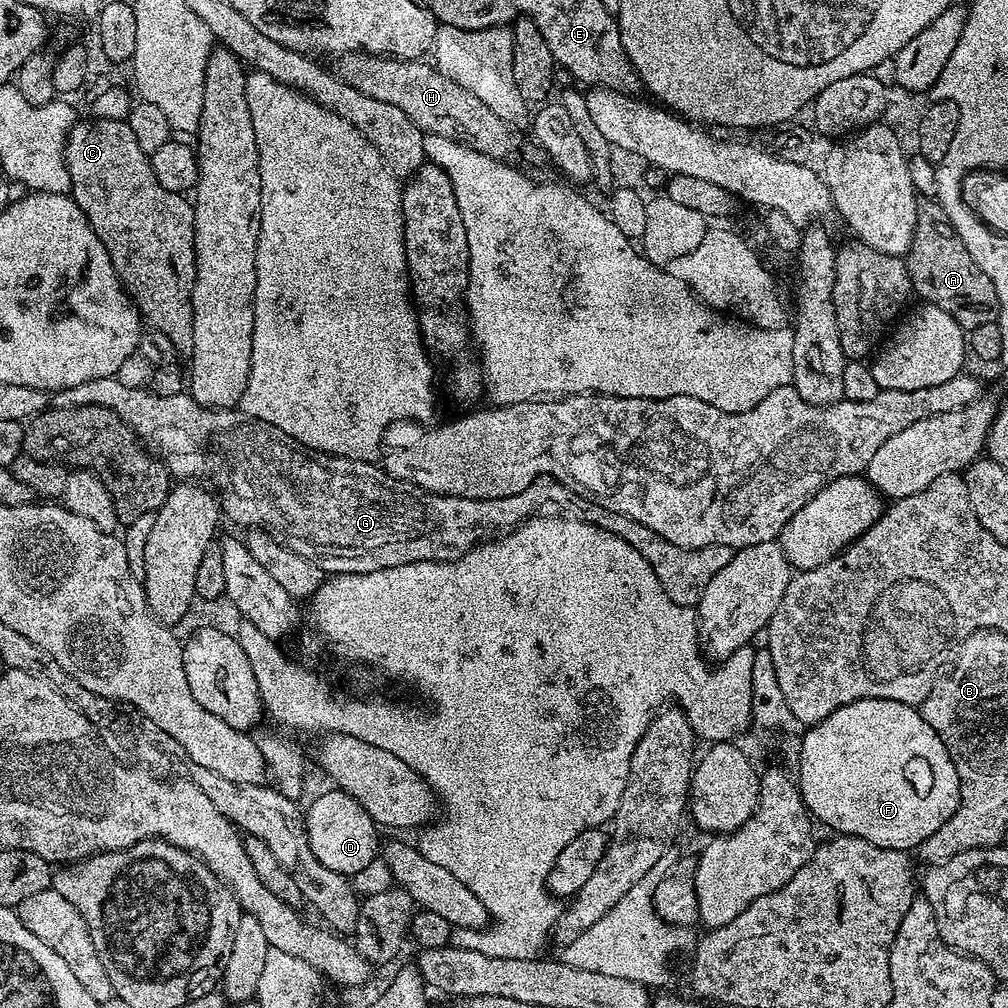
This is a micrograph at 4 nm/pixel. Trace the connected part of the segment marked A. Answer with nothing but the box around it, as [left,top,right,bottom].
[906,198,1000,330]

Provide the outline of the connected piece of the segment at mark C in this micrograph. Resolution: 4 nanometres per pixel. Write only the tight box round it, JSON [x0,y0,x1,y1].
[64,119,196,353]

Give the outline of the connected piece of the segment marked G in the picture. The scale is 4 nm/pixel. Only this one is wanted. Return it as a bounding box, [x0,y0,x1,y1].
[50,376,572,574]

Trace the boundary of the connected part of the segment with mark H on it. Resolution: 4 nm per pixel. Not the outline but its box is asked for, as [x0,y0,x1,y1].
[334,52,524,166]

